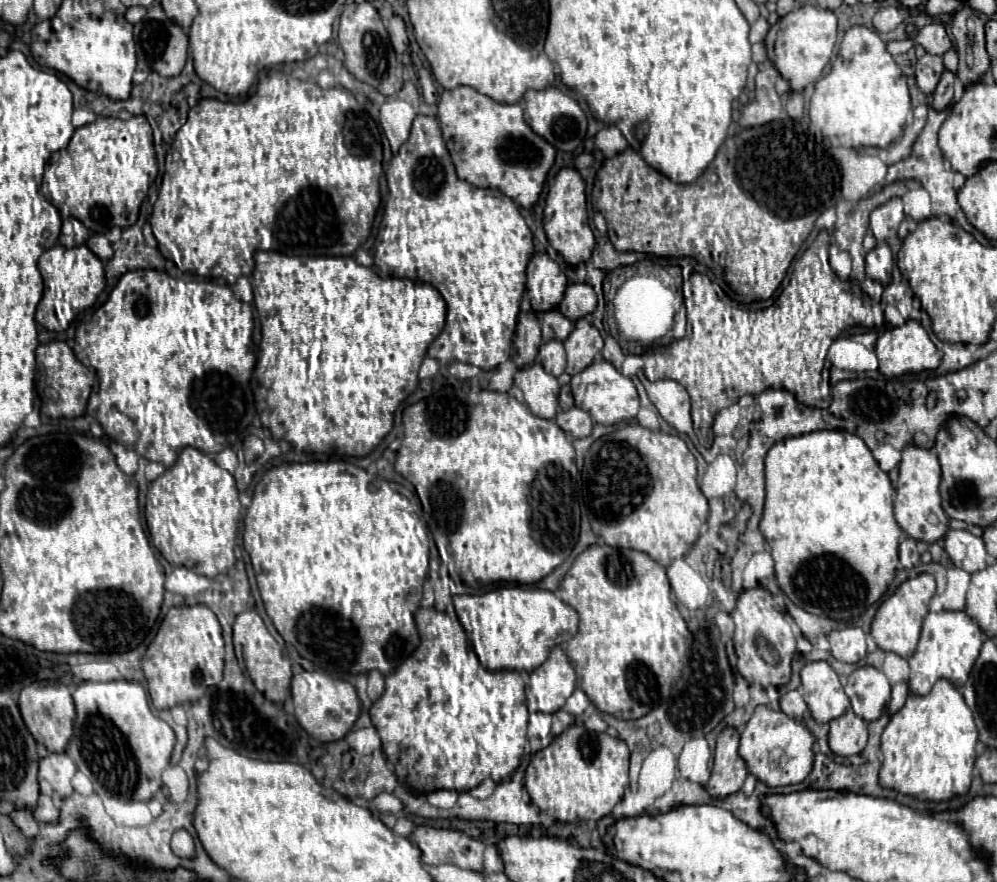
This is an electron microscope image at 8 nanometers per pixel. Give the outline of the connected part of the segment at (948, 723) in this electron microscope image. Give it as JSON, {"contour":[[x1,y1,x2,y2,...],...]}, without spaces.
{"contour":[[939,679,929,695,917,697,909,695,905,707,891,715,889,725,881,735,883,763,879,771,879,785,885,789,895,789,899,793,923,799,923,801,949,801,955,795,965,795,973,779,973,763,977,759,977,727,967,707,963,695,947,681]]}

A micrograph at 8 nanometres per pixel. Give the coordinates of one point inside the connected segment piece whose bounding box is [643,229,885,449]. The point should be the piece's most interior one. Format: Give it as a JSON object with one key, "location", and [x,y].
{"location":[727,351]}

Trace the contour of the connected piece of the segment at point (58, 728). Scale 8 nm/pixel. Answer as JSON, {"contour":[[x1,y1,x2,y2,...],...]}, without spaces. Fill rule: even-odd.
{"contour":[[45,683,45,685,29,685,19,695,19,711,23,721,37,743,45,745,49,751,65,751,75,723,75,705,71,697,71,689,63,683]]}

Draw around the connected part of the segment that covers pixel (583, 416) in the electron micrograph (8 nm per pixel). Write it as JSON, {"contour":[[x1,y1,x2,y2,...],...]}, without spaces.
{"contour":[[573,407,569,411,561,411,557,413,555,417,557,425,573,439,583,439,583,437,589,437,591,435,591,429,593,429,593,419,587,411,579,409,579,407]]}

